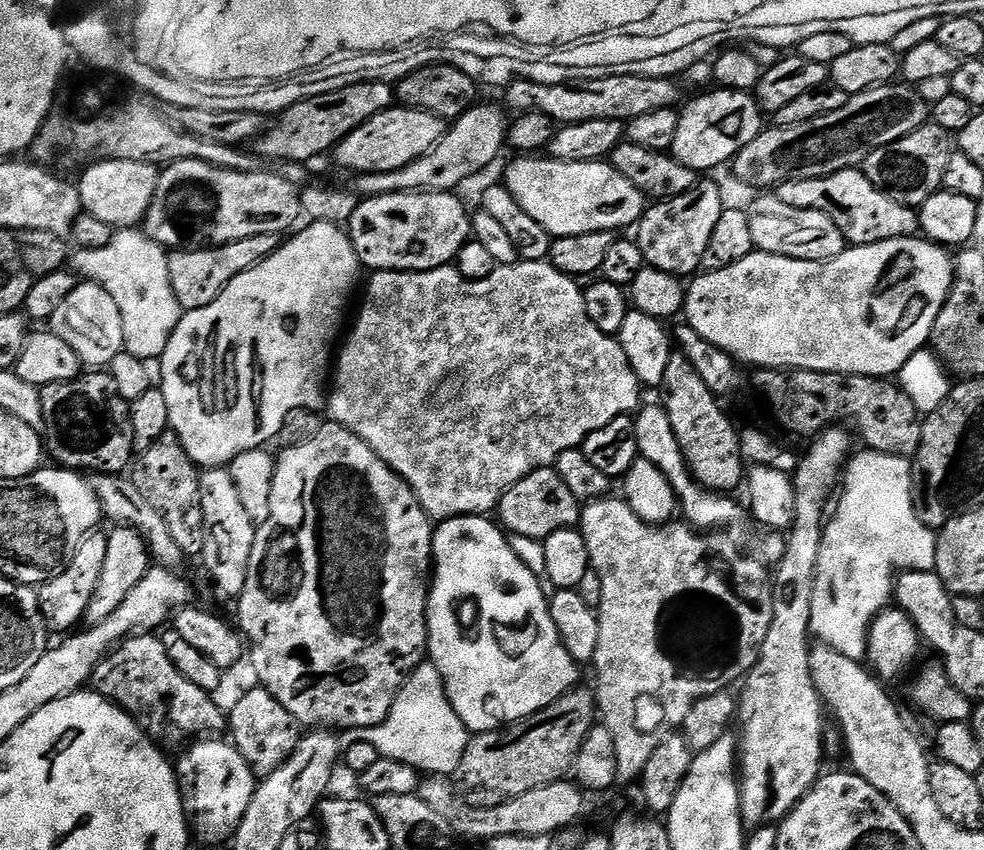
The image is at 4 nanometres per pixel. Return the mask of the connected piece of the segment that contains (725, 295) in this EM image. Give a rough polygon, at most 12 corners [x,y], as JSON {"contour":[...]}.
{"contour":[[754,250],[687,285],[706,342],[756,370],[950,391],[931,341],[954,256]]}

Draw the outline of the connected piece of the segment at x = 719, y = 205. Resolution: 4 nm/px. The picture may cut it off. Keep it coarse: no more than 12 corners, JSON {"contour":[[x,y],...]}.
{"contour":[[701,179],[634,228],[647,267],[701,271],[726,201]]}

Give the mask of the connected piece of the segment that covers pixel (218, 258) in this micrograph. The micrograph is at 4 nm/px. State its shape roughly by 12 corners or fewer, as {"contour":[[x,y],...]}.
{"contour":[[258,234],[173,251],[170,286],[184,312],[202,310],[281,243]]}

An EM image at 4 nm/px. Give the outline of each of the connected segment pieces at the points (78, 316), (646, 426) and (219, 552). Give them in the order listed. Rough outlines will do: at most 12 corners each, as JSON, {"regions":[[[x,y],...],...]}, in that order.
{"regions":[[[77,283],[50,330],[84,366],[125,351],[107,287]],[[659,403],[635,413],[638,450],[696,530],[728,530],[740,508],[688,471]],[[227,467],[200,473],[211,550],[202,556],[224,596],[246,586],[257,525]]]}

